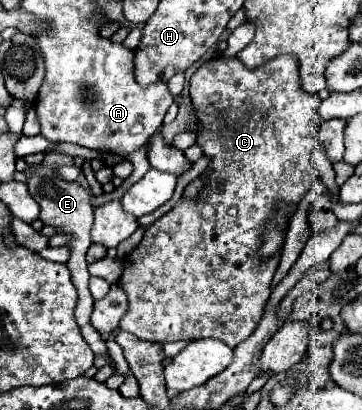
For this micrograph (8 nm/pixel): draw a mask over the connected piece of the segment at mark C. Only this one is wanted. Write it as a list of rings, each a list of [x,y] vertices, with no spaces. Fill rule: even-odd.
[[[278,55],[274,59],[270,59],[268,63],[260,65],[258,69],[248,69],[244,67],[238,57],[220,57],[220,59],[212,59],[204,65],[200,65],[196,69],[196,73],[190,77],[190,101],[192,101],[192,117],[194,117],[194,125],[190,127],[190,131],[196,133],[196,145],[202,149],[204,157],[210,159],[210,165],[204,171],[204,179],[206,185],[196,193],[196,197],[186,199],[182,197],[172,211],[168,211],[166,215],[162,215],[158,221],[154,221],[146,231],[142,241],[138,243],[138,247],[124,259],[124,273],[118,281],[118,285],[124,289],[126,297],[128,297],[128,311],[120,321],[120,329],[128,331],[132,335],[136,335],[138,339],[144,341],[152,341],[152,343],[168,343],[168,341],[192,341],[192,339],[202,339],[202,337],[212,337],[212,339],[220,339],[224,341],[228,347],[236,347],[240,341],[244,341],[246,337],[252,335],[252,331],[256,329],[262,313],[264,313],[264,305],[272,293],[270,281],[274,277],[274,271],[278,267],[278,259],[280,253],[272,255],[272,257],[260,257],[260,247],[264,243],[264,233],[268,229],[268,223],[274,221],[274,227],[284,231],[286,229],[286,221],[292,217],[290,209],[286,209],[286,215],[280,215],[276,209],[276,203],[282,201],[286,207],[296,207],[300,203],[300,199],[306,195],[310,183],[316,177],[316,167],[312,163],[312,151],[318,145],[318,129],[320,129],[320,115],[318,115],[318,105],[320,99],[318,95],[306,93],[300,85],[300,73],[298,73],[298,61],[292,55]]]

